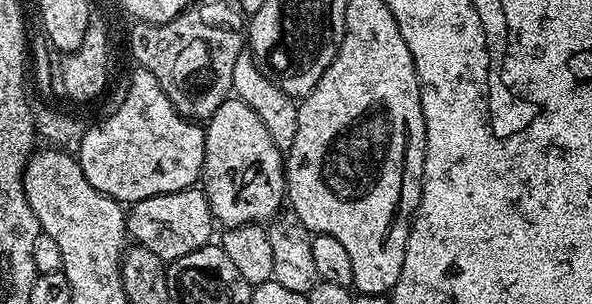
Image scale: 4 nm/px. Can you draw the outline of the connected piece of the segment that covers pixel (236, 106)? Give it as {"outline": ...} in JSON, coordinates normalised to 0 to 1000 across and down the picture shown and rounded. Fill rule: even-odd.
{"outline":[[[389,319],[361,359],[358,388],[348,405],[348,507],[345,513],[345,569],[341,625],[351,651],[360,724],[367,737],[378,734],[380,750],[407,747],[417,734],[451,737],[475,704],[483,668],[486,602],[480,589],[481,500],[463,477],[463,451],[456,451],[449,411],[443,411],[443,385],[422,359],[407,326]]]}

